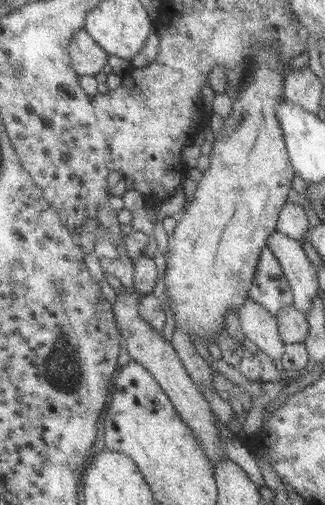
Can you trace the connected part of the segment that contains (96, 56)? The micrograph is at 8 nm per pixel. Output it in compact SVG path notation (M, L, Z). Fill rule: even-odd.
M81 28L72 37L69 46L72 68L79 76L95 76L106 64L109 54L89 35L89 32Z

